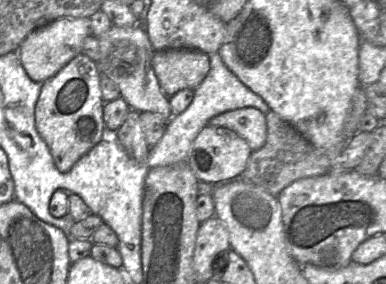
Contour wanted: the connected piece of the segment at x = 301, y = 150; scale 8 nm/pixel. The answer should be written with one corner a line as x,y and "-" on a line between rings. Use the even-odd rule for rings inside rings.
359,86
352,97
351,107
345,119
340,140
330,147
314,146
277,113
267,112
265,114
267,124
266,142
260,149
252,151
246,168
238,179
273,196
278,196
284,188
298,179
328,173
334,160
349,144
354,135
359,132
359,124
363,113
366,111
366,104
367,98
363,88

